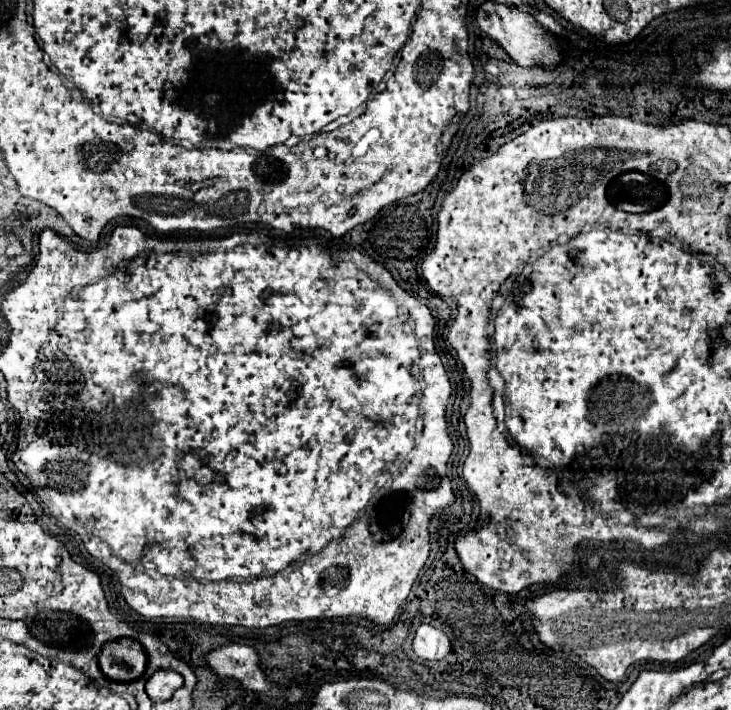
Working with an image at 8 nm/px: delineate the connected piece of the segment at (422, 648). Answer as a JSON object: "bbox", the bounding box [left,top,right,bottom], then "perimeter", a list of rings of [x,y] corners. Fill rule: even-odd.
{"bbox":[413,624,451,660],"perimeter":[[[421,624],[415,632],[415,638],[413,638],[413,652],[423,658],[423,660],[441,660],[449,654],[451,650],[451,644],[449,644],[449,638],[429,626],[429,624]]]}

